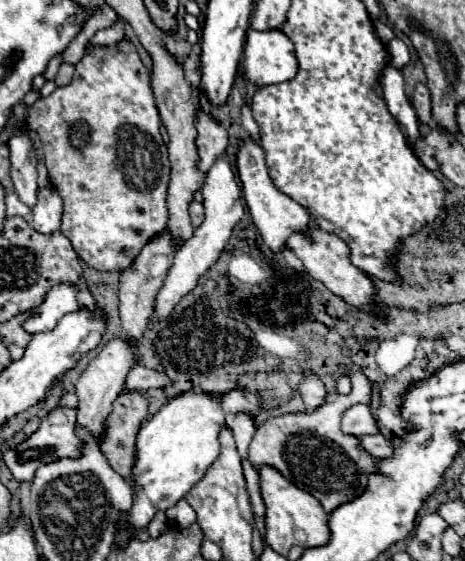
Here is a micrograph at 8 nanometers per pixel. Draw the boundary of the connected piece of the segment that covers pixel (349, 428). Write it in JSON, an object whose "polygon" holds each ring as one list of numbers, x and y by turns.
{"polygon":[[357,404,353,408,349,408,343,414,343,422,341,422,343,432,347,434,355,434,355,436,363,436,363,434,379,434,379,426,377,420,373,418,369,406,365,404]]}

